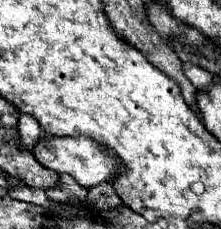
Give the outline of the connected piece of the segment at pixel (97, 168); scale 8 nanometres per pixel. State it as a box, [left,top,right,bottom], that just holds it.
[33,136,123,188]

